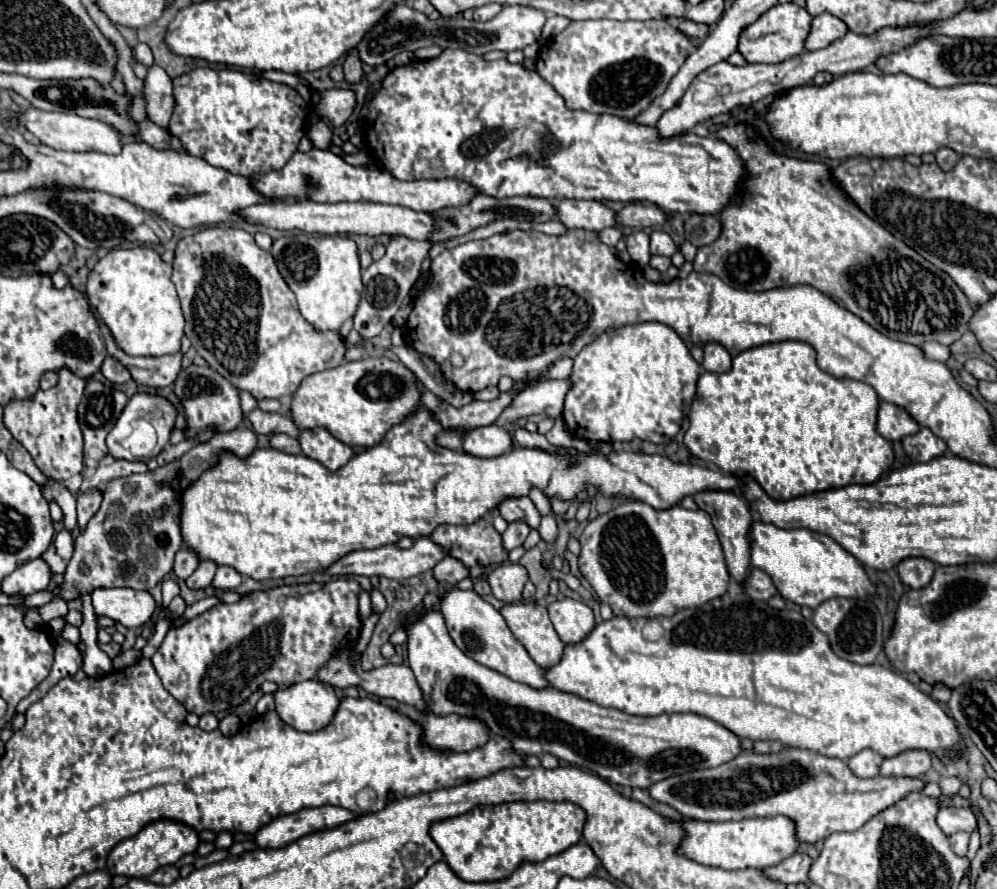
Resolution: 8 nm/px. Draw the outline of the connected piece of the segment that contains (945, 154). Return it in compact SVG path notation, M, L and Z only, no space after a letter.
M941 149L941 151L937 151L935 153L935 157L937 157L937 165L943 169L943 171L951 171L955 165L957 165L957 161L959 161L959 155L953 151L953 149Z

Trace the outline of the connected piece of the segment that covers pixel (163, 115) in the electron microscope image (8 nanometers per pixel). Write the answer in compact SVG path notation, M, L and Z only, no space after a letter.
M153 65L145 79L145 101L149 119L161 127L167 127L177 101L173 95L173 81L159 65Z

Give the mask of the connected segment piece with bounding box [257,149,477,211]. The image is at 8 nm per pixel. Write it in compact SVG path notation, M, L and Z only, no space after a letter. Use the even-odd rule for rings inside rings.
M311 149L309 153L295 153L281 171L271 171L269 175L257 177L257 187L265 195L277 195L281 199L309 199L321 203L339 203L339 201L371 201L401 205L415 211L439 211L445 207L463 207L469 205L477 195L477 189L463 179L417 179L401 181L385 169L367 169L353 167L345 163L339 155L331 151ZM305 175L311 177L311 183L305 183Z

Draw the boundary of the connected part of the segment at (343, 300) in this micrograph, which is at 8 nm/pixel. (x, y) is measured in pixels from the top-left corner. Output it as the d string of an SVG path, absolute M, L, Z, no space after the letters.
M287 231L273 241L271 255L277 261L285 283L295 293L301 315L315 327L315 331L337 331L345 319L355 315L363 283L357 245L353 239Z

